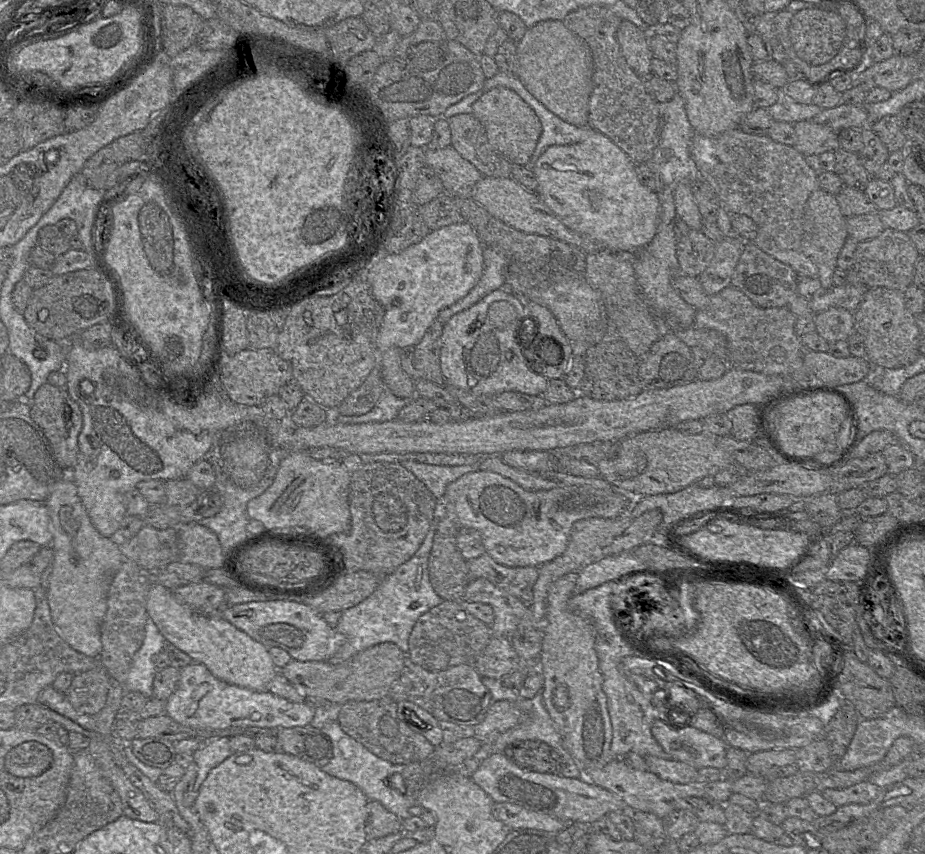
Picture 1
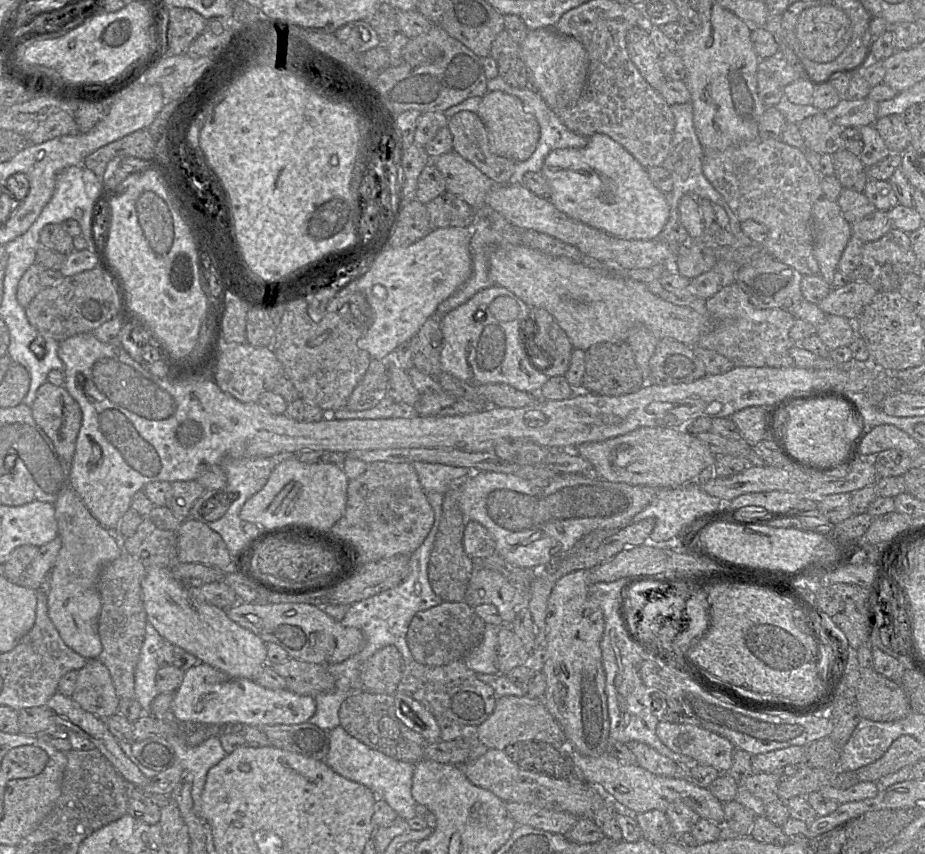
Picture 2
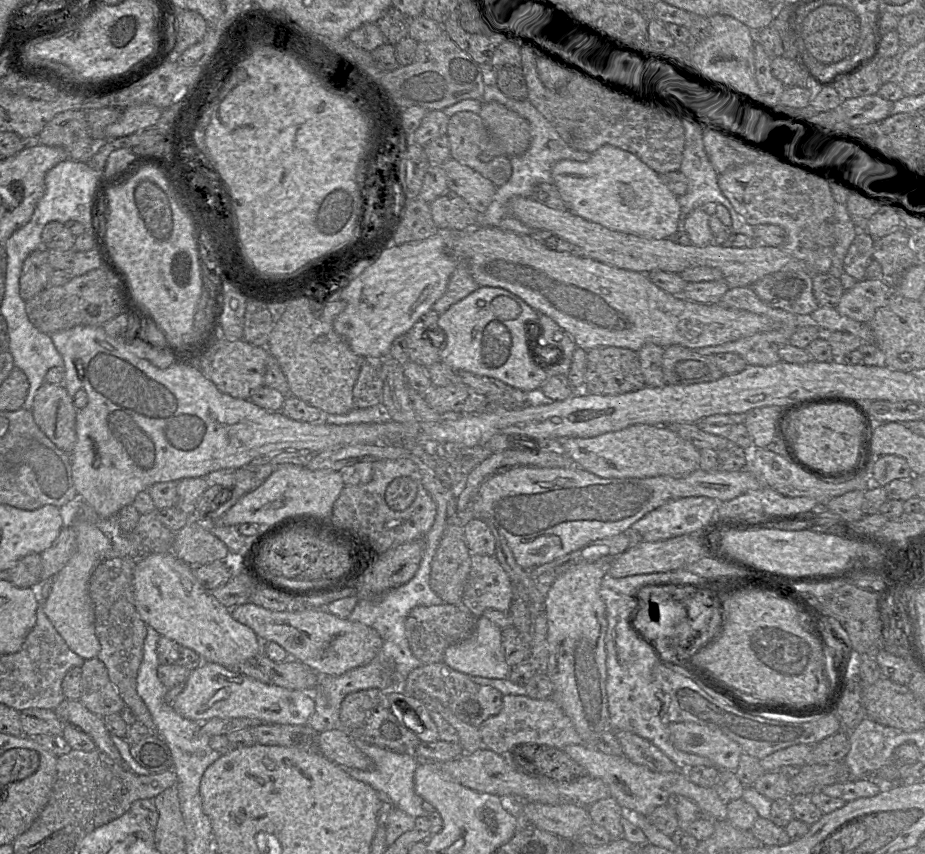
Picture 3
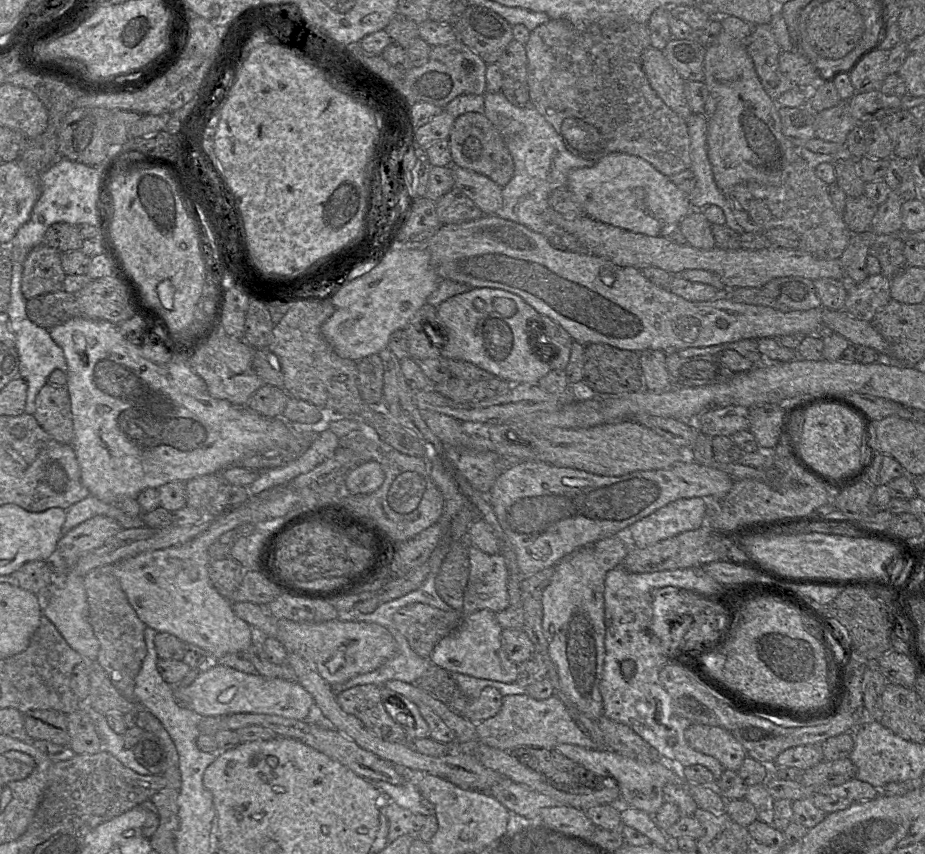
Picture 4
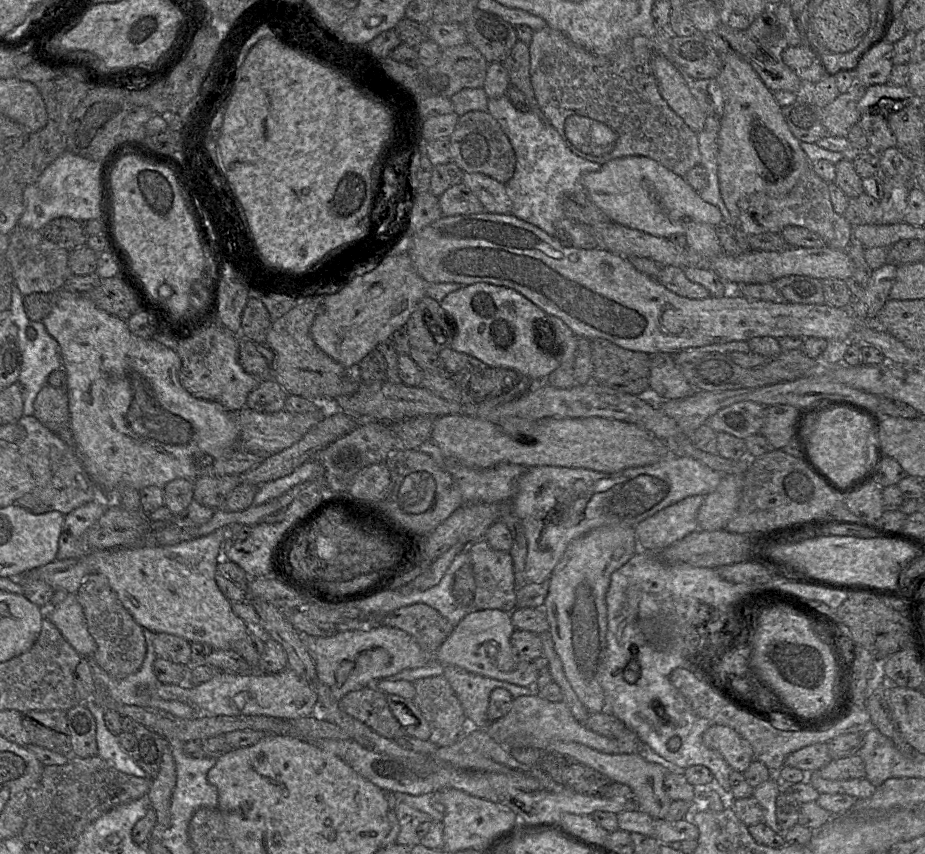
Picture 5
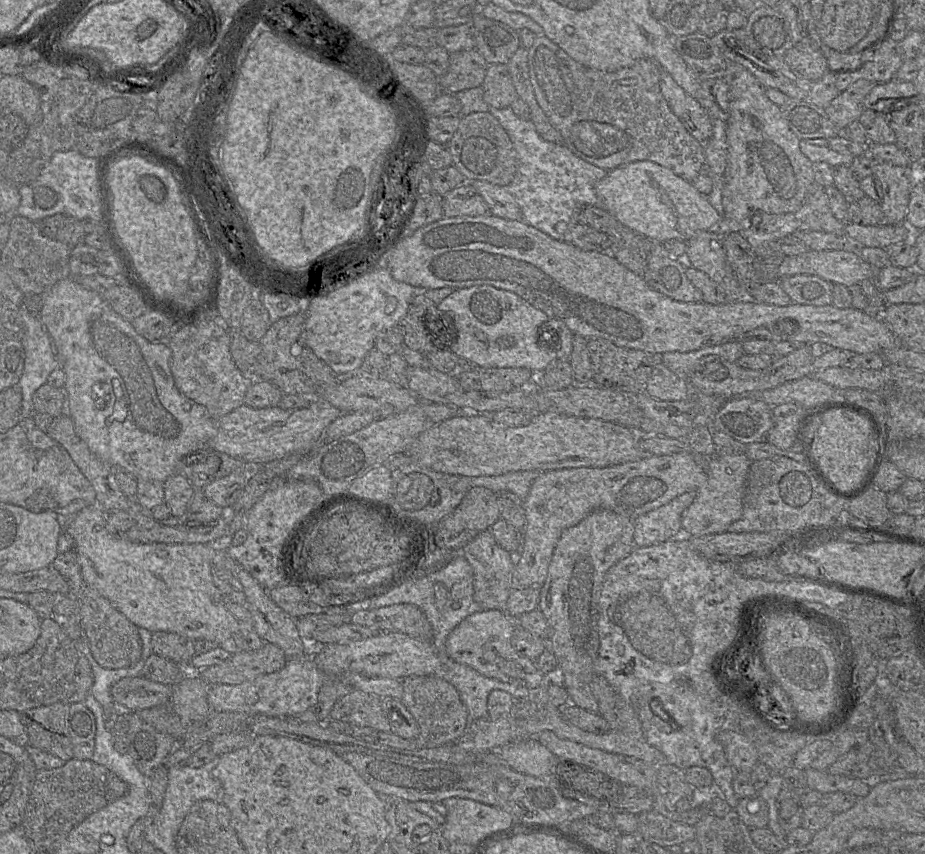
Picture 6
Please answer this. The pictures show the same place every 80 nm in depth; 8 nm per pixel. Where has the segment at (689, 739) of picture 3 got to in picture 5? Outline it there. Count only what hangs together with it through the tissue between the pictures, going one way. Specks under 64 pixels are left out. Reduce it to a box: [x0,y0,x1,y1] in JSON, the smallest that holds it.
[702,724,754,773]

